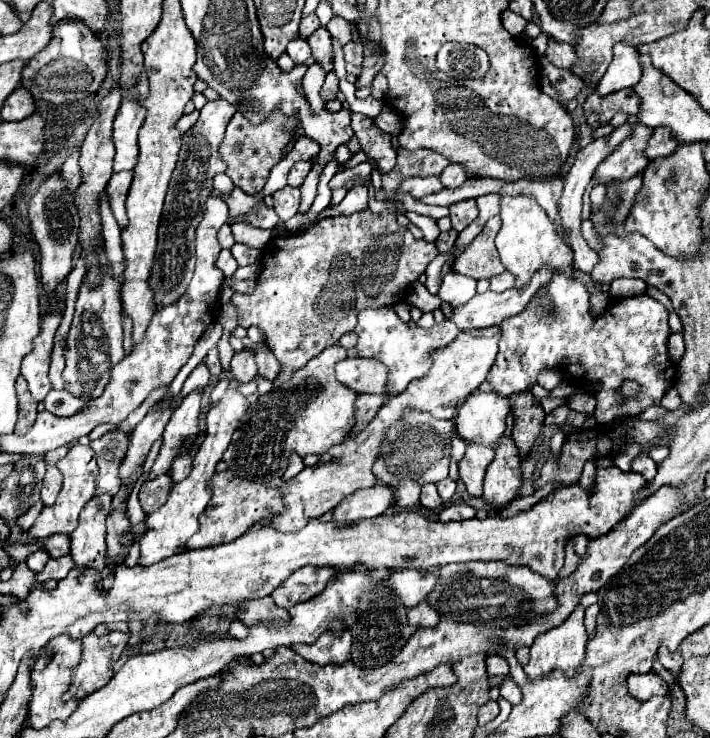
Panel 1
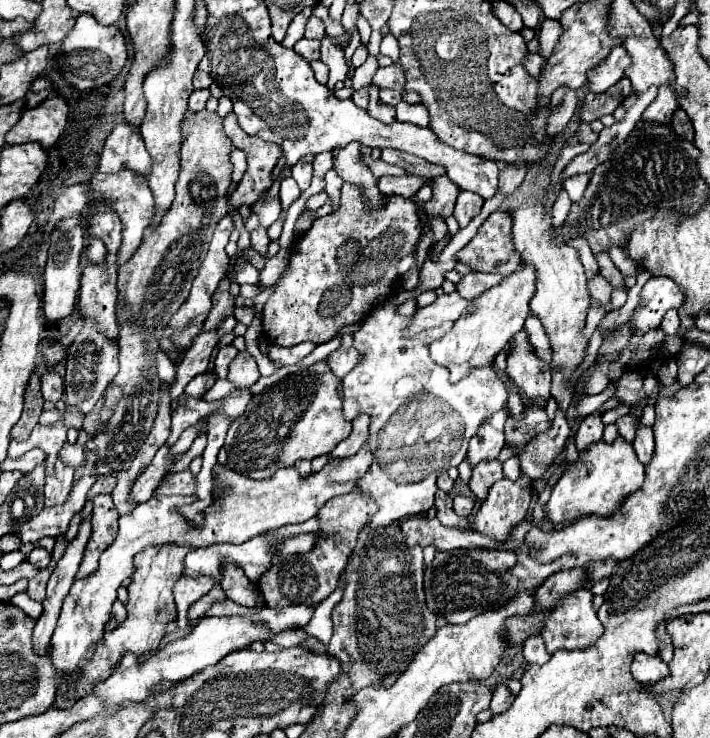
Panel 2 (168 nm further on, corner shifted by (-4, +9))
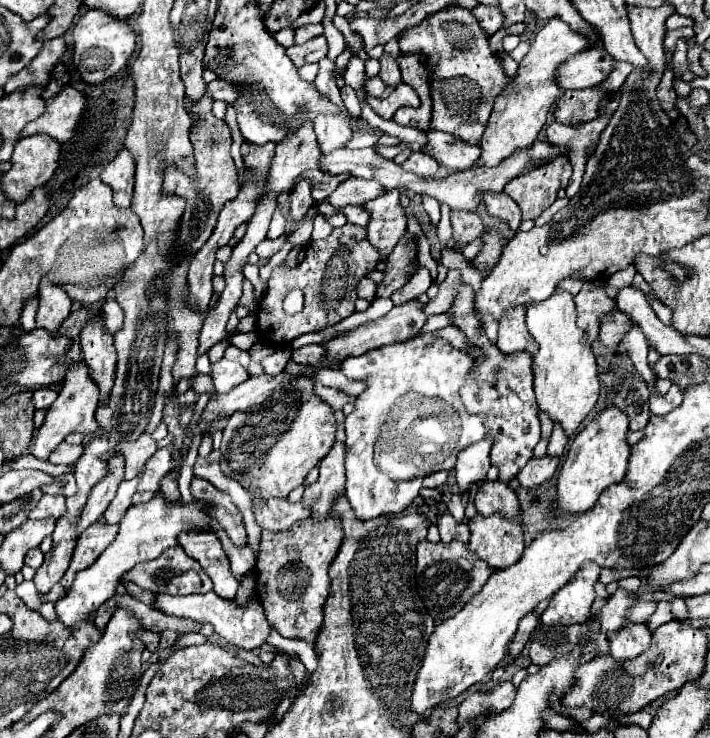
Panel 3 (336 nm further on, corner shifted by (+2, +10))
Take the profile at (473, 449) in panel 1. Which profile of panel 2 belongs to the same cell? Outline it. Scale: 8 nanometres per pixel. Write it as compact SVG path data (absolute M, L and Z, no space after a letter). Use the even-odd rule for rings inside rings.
M481 462L479 466L473 468L473 476L471 476L471 492L479 498L485 500L489 494L489 488L503 480L503 470L501 470L501 462Z

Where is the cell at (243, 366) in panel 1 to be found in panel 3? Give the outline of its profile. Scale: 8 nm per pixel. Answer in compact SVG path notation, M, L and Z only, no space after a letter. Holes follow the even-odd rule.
M221 359L213 365L213 387L217 393L229 393L233 387L237 387L239 383L243 383L249 373L245 371L245 367L241 367L235 361L229 359Z

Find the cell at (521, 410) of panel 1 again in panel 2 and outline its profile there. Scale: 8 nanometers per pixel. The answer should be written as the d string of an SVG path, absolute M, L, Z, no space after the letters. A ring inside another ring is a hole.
M521 330L511 340L511 352L507 356L507 374L521 386L521 390L535 396L549 396L551 390L551 366L535 356L535 348L529 342L529 334Z

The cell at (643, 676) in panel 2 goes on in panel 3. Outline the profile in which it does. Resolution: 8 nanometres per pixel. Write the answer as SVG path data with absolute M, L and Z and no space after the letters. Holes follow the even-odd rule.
M629 623L625 629L611 633L611 655L615 661L629 661L645 653L651 645L651 633L643 623Z

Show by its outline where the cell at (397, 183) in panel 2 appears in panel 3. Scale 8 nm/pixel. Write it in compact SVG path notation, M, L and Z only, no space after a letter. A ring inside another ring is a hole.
M349 177L343 181L327 199L331 205L363 205L369 199L377 199L379 195L385 195L389 189L383 187L379 181L373 179L359 179L359 177Z

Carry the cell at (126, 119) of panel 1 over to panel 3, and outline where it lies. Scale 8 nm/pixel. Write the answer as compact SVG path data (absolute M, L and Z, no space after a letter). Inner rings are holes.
M121 149L113 161L107 163L107 167L101 173L101 179L113 187L113 201L119 207L131 205L133 195L133 183L135 183L135 157L129 153L129 149Z

